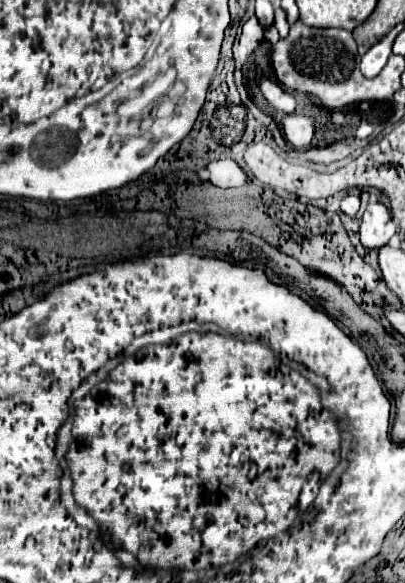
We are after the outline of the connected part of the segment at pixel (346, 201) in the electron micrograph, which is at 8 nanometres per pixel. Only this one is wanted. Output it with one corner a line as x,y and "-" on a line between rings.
347,194
347,196
341,200
341,210
343,210
347,216
355,216
357,210
359,210
359,196

